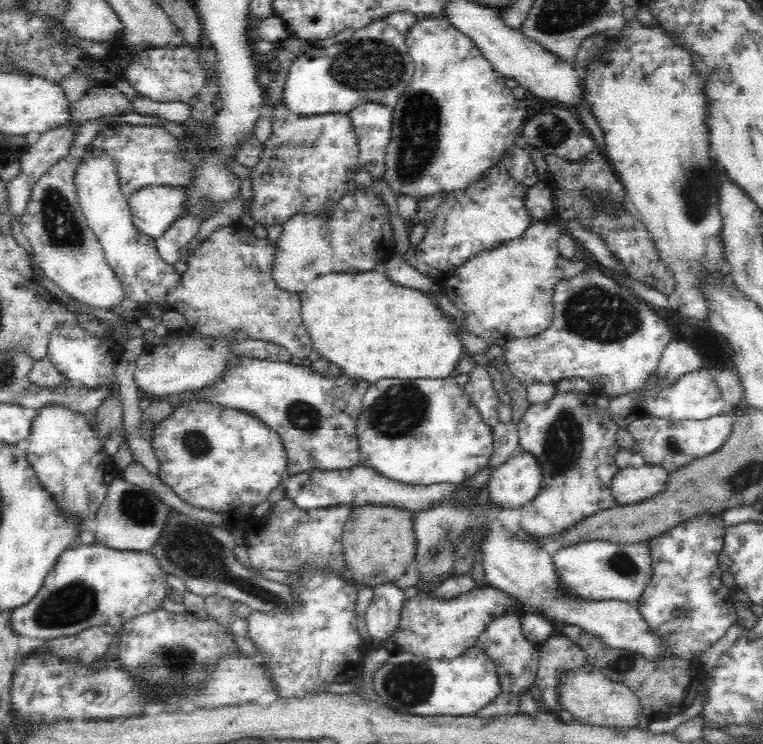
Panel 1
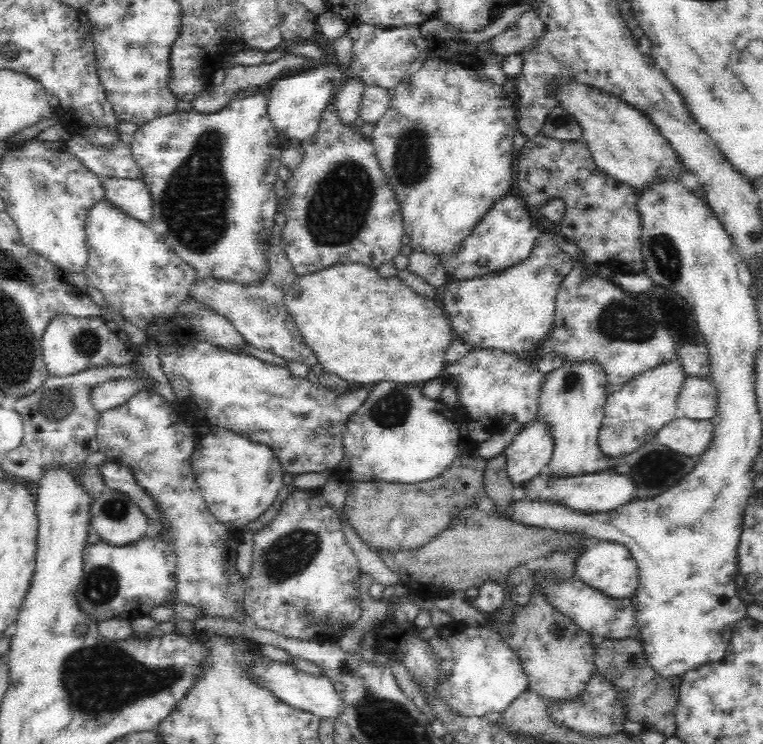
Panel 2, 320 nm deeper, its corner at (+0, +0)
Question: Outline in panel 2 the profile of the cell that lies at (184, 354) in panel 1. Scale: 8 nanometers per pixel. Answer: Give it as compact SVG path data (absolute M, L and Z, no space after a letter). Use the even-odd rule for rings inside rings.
M138 379L109 380L96 384L90 390L90 401L92 401L93 408L102 413L124 404L130 396L134 396L134 392L142 389L142 383L138 383Z

